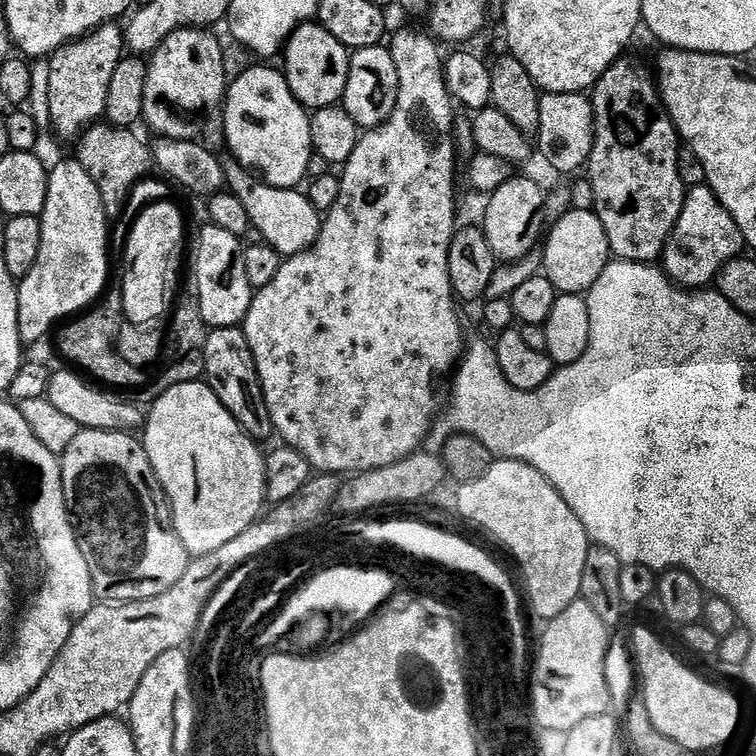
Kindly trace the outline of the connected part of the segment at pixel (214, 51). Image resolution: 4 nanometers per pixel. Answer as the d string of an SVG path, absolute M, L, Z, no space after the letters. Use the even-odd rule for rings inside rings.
M183 28L170 38L155 45L152 60L147 61L146 94L144 95L143 123L149 124L162 138L196 138L199 132L221 115L224 98L228 95L230 75L224 69L224 48L212 37L211 31L202 28Z

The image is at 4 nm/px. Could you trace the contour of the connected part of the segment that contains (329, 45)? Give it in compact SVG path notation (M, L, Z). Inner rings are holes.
M319 22L299 24L288 37L283 56L282 68L287 75L290 90L305 108L331 108L343 101L352 61L350 49Z

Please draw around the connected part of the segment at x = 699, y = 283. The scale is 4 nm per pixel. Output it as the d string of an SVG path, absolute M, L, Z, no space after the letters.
M707 183L699 184L684 193L682 214L678 214L678 222L664 247L662 271L673 284L685 290L704 290L715 281L722 266L737 259L745 248L744 235L730 210L722 206Z

